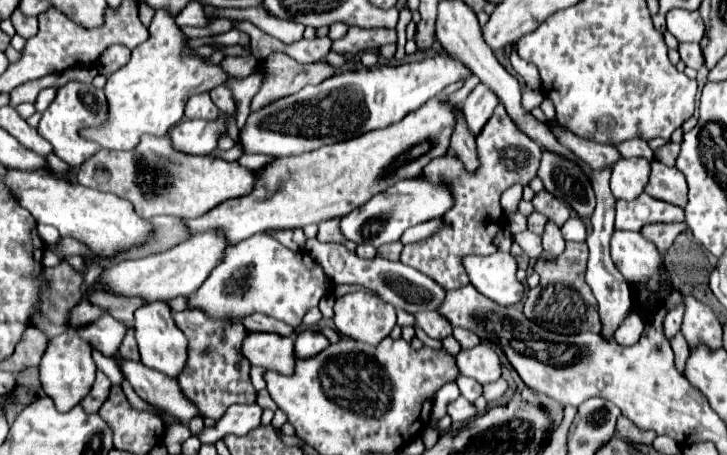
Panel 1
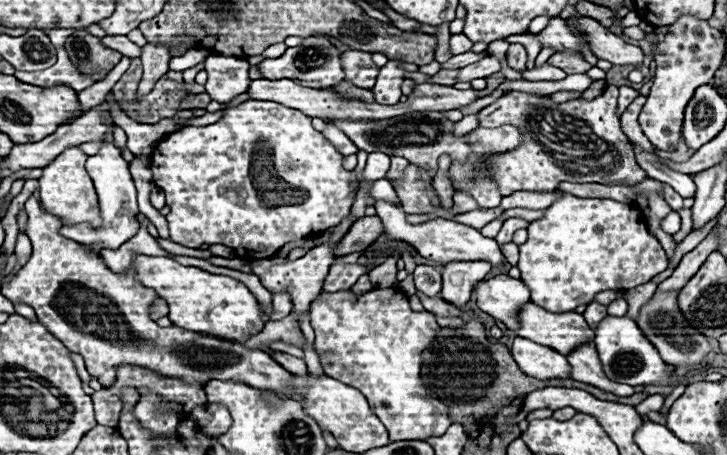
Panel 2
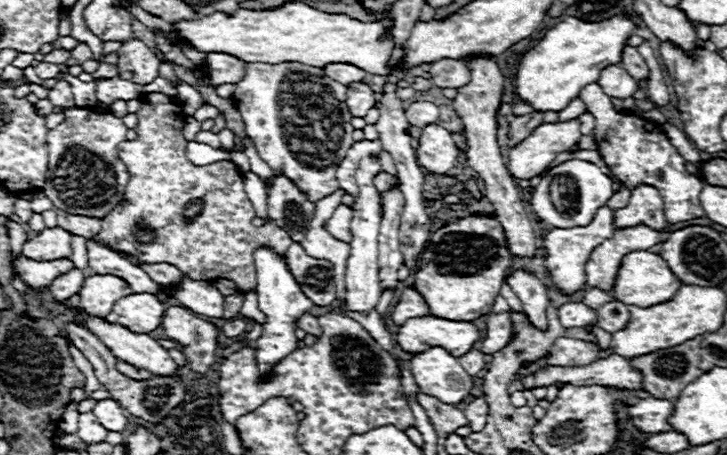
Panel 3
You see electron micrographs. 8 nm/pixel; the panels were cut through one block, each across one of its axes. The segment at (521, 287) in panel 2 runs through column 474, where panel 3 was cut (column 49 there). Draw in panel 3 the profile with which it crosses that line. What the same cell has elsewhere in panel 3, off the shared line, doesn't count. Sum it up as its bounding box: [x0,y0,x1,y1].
[48,270,86,302]

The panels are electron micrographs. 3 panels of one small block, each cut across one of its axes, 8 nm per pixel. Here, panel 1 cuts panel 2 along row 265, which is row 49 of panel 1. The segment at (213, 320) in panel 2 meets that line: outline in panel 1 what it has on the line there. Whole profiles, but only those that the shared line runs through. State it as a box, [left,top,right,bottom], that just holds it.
[80,10,228,150]

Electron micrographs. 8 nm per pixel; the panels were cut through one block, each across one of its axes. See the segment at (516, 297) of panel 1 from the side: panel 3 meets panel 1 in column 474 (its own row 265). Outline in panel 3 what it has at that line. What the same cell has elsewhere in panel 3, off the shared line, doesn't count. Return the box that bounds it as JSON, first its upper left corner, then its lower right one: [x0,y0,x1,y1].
[254,248,312,374]

